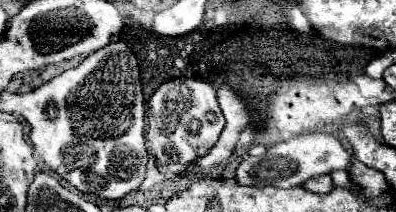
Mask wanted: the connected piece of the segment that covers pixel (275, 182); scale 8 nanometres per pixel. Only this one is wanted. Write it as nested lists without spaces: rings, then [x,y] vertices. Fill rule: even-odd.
[[[309,132],[279,142],[259,158],[247,156],[235,168],[235,182],[239,186],[279,186],[279,188],[295,188],[301,186],[307,178],[329,174],[331,170],[347,170],[351,164],[351,152],[341,146],[337,138],[327,132]]]

